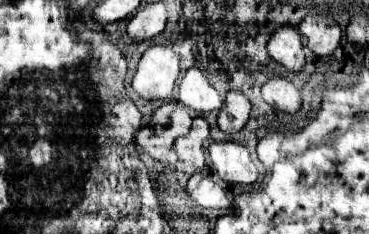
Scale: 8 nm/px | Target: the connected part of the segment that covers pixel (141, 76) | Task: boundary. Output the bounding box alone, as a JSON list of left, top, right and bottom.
[133,43,179,101]

